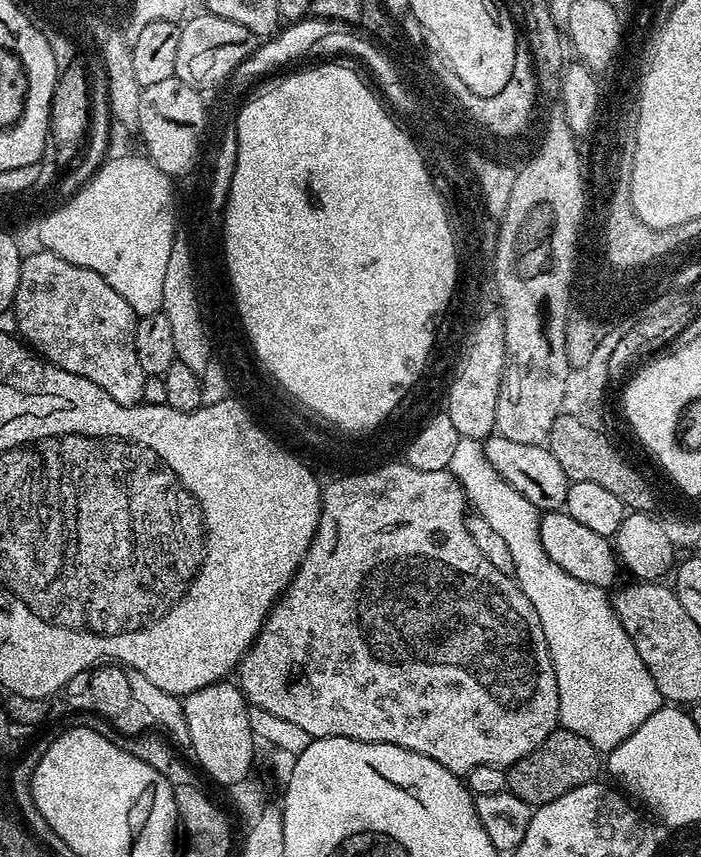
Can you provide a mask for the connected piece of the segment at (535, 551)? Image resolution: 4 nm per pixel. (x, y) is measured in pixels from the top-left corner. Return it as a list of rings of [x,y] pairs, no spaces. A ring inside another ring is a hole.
[[[462,438],[454,458],[450,458],[450,471],[464,487],[467,503],[476,507],[475,515],[486,518],[510,548],[511,575],[538,614],[556,671],[560,724],[586,738],[597,752],[611,752],[661,708],[662,699],[634,643],[618,622],[609,593],[566,574],[542,550],[541,513],[490,466],[481,441]]]

